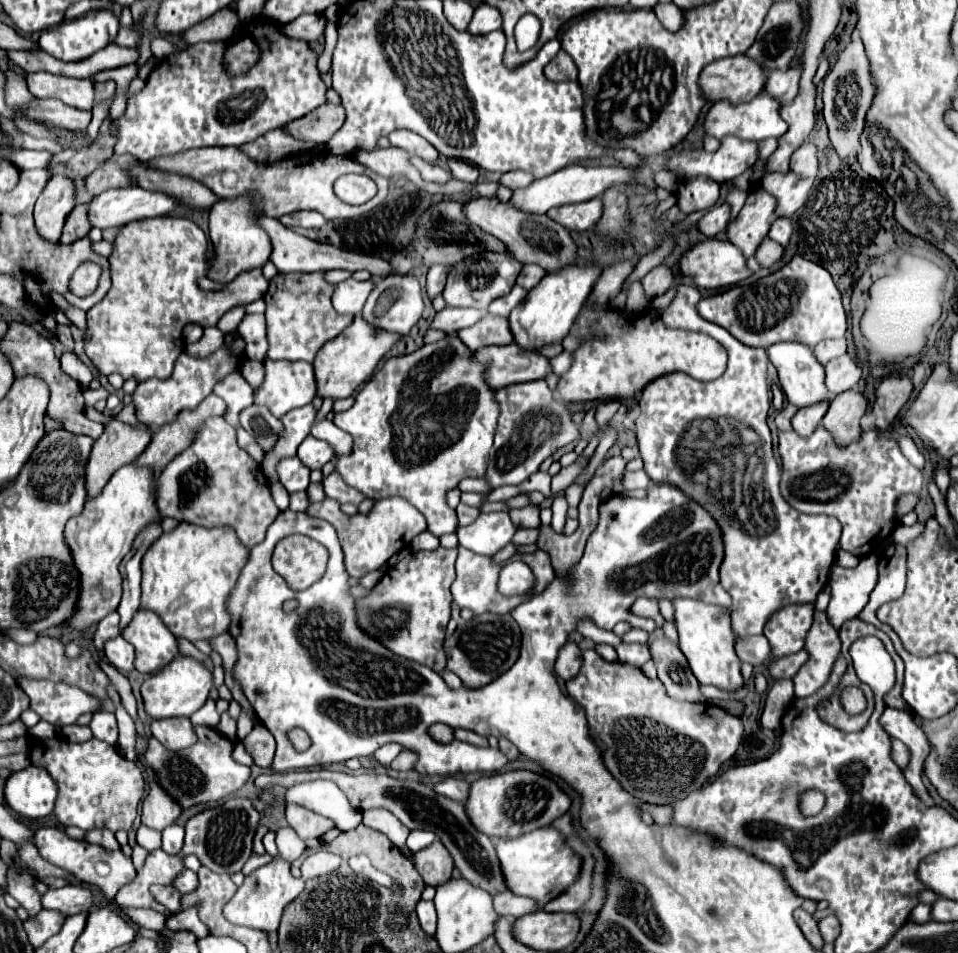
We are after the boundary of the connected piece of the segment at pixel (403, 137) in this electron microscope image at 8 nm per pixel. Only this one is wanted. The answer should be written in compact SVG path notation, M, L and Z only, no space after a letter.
M397 130L393 134L389 134L391 146L399 146L409 150L411 154L427 160L427 162L435 162L439 158L437 150L433 146L429 146L429 142L425 138L421 138L419 134L411 132L411 130Z

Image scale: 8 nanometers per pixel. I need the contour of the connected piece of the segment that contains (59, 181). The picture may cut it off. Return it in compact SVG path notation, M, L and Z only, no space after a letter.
M53 174L35 204L35 224L43 238L57 242L65 226L67 214L77 206L75 180Z

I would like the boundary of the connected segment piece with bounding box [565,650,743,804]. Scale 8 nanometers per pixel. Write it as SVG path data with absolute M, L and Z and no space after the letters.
M595 650L583 652L583 666L575 678L567 684L567 694L585 710L589 732L597 740L603 756L605 768L613 774L613 778L625 788L631 796L645 800L657 798L661 804L671 804L685 798L689 792L701 788L713 778L721 764L729 760L743 736L743 720L739 716L729 714L727 710L709 704L709 702L677 702L665 694L665 686L659 680L649 680L639 668L621 664L621 662L605 662Z

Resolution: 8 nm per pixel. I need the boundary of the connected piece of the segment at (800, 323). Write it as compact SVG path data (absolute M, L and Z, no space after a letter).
M795 256L787 266L765 276L763 280L759 280L755 284L755 290L751 286L737 286L723 294L701 298L697 304L697 312L701 318L715 322L715 324L723 326L725 330L729 330L739 342L755 346L755 348L757 346L769 348L771 344L783 342L783 340L795 340L795 342L803 342L807 346L815 346L827 338L843 338L847 332L847 314L841 304L841 292L837 290L831 274L825 268L821 268L815 262L809 262L801 256Z

